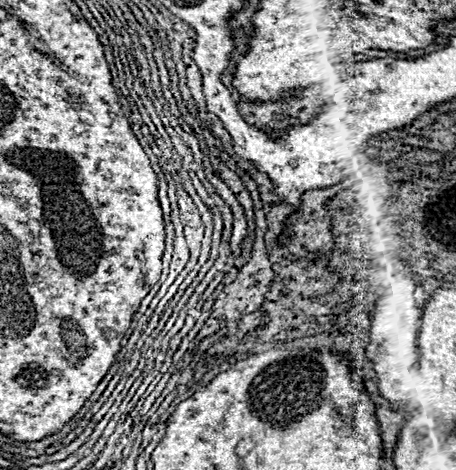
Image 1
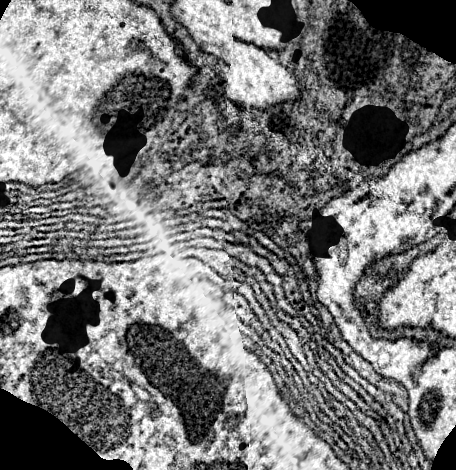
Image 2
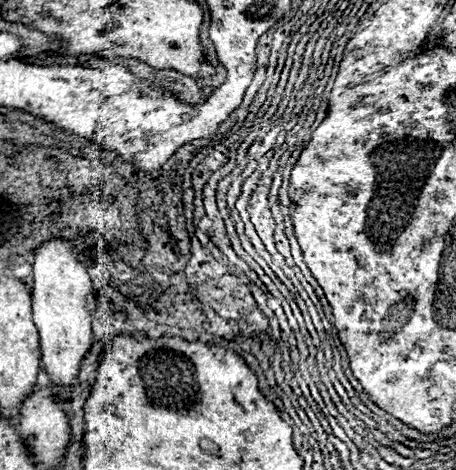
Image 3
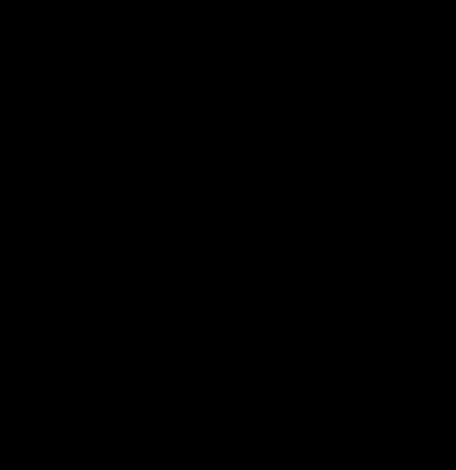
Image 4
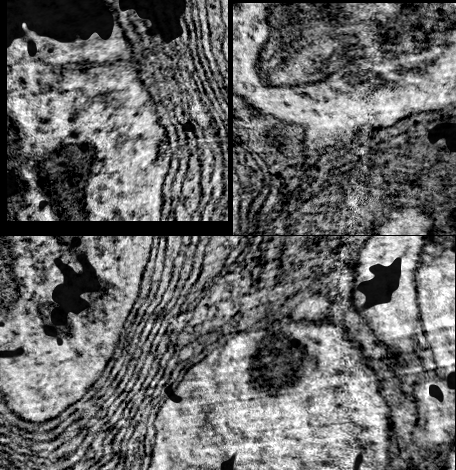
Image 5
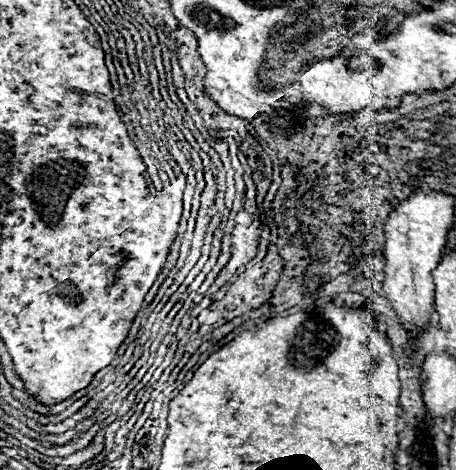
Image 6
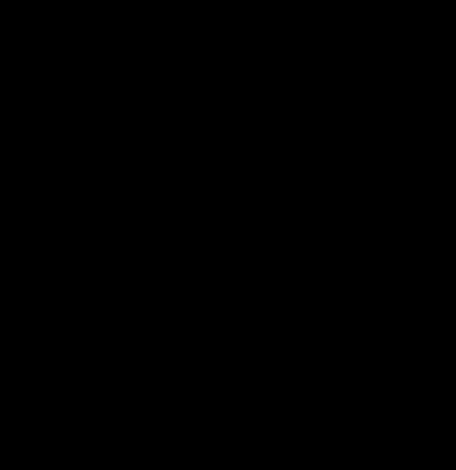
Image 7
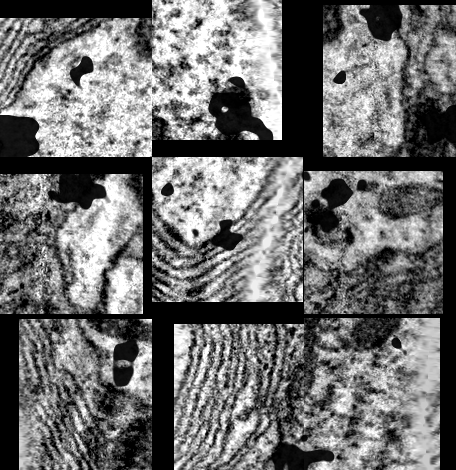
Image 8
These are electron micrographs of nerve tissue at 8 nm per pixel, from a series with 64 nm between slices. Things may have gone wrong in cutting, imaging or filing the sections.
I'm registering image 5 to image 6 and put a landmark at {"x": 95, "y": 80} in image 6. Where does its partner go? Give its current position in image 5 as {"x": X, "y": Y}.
{"x": 108, "y": 47}

